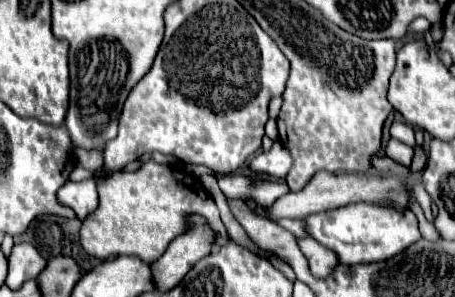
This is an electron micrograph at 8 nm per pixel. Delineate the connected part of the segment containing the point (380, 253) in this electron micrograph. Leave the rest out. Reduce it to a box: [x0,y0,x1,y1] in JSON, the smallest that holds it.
[306,202,422,266]

